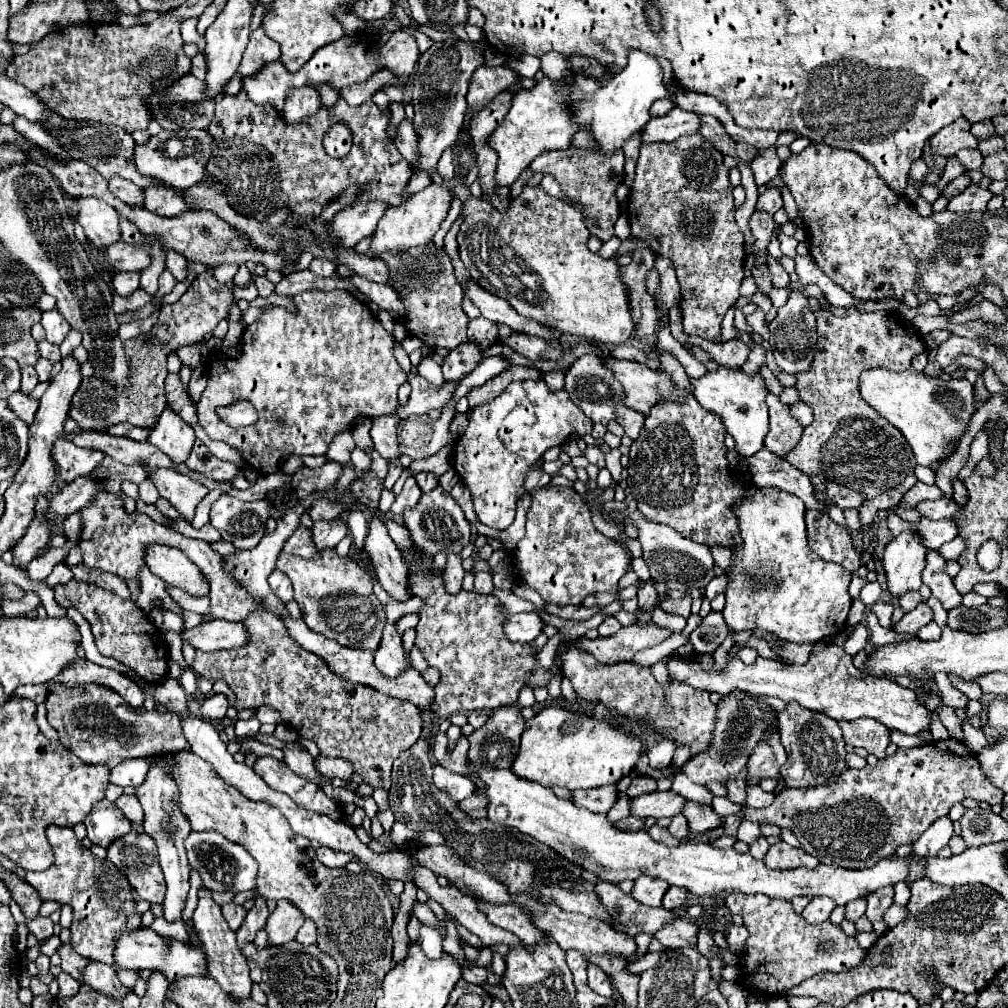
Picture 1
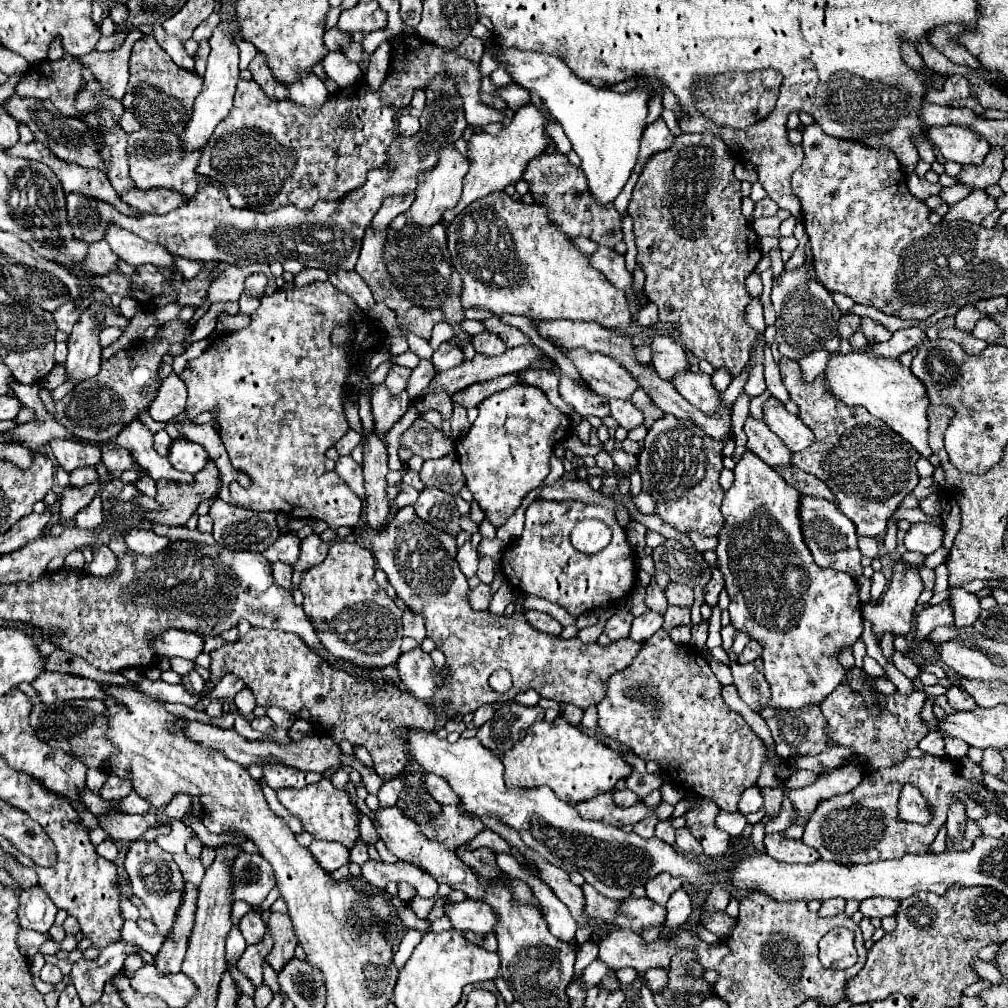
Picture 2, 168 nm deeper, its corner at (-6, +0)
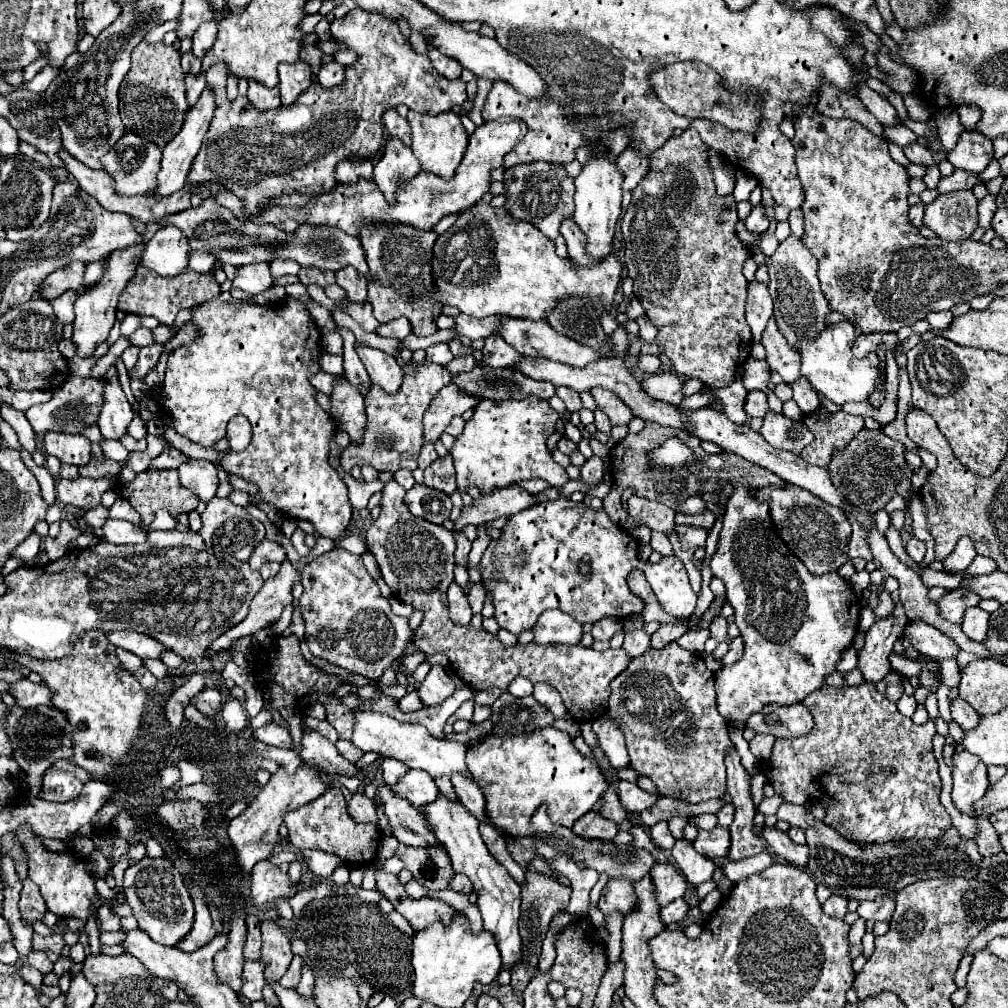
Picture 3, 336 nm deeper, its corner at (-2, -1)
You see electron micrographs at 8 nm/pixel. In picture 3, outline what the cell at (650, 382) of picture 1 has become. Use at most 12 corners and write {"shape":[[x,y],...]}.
{"shape":[[500,315],[500,337],[530,359],[584,367],[600,355],[544,319]]}

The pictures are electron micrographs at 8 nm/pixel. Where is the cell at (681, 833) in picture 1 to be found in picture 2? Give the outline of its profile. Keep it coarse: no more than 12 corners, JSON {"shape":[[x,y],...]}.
{"shape":[[676,830],[676,844],[682,852],[702,854],[700,842],[690,830]]}

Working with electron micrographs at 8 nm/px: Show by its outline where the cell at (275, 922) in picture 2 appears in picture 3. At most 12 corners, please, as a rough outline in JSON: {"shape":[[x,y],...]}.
{"shape":[[262,921],[266,981],[280,981],[292,957],[288,935]]}

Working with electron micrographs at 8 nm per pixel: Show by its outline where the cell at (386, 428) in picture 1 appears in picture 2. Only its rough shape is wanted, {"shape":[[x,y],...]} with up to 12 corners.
{"shape":[[384,384],[372,394],[376,436],[388,430],[404,416],[408,394],[392,398]]}

